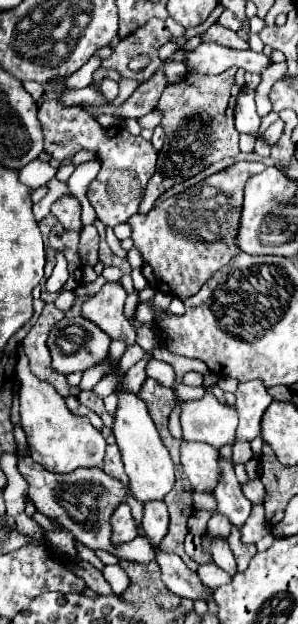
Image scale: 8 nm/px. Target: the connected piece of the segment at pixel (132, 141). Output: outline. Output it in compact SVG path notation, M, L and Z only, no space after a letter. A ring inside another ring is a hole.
M57 99L45 101L39 107L39 123L43 129L45 151L51 157L63 161L65 157L73 157L81 149L89 149L95 157L101 159L101 171L87 187L87 199L93 205L97 217L107 227L125 223L131 215L137 213L145 185L155 173L157 165L157 151L153 149L151 141L135 137L123 127L105 129L83 107L61 107Z

